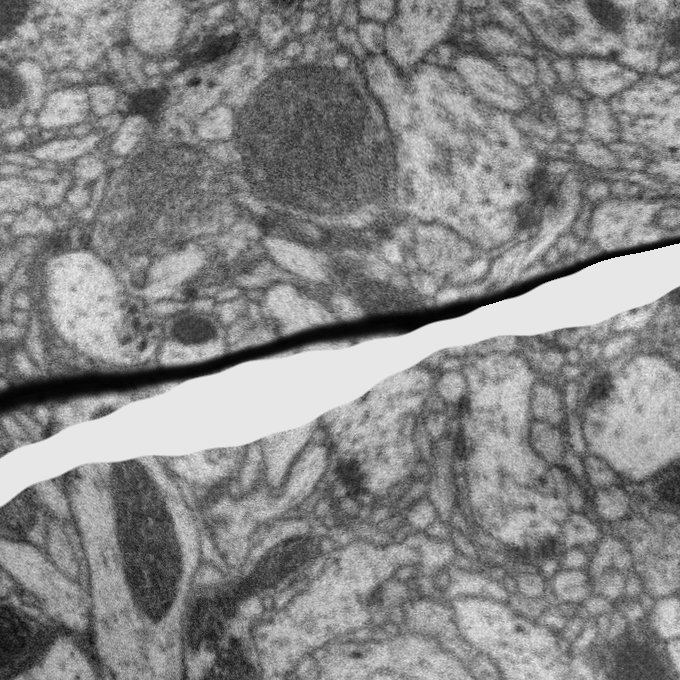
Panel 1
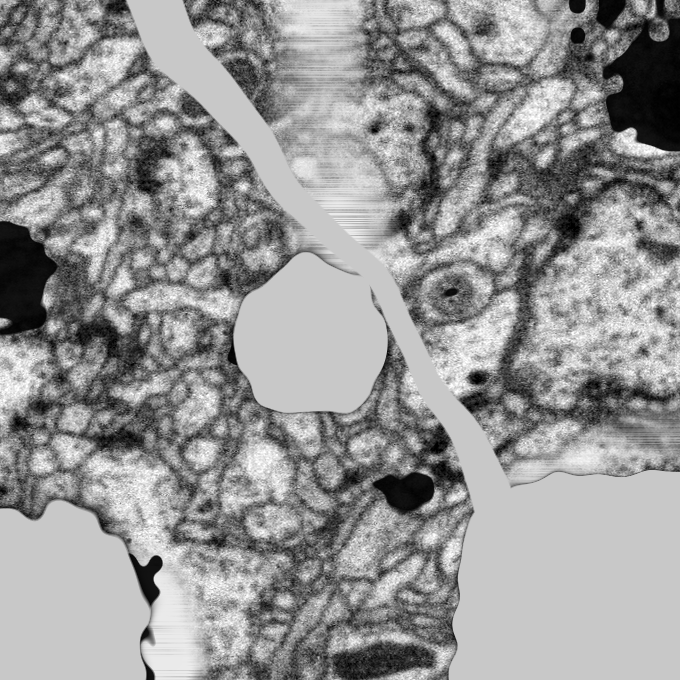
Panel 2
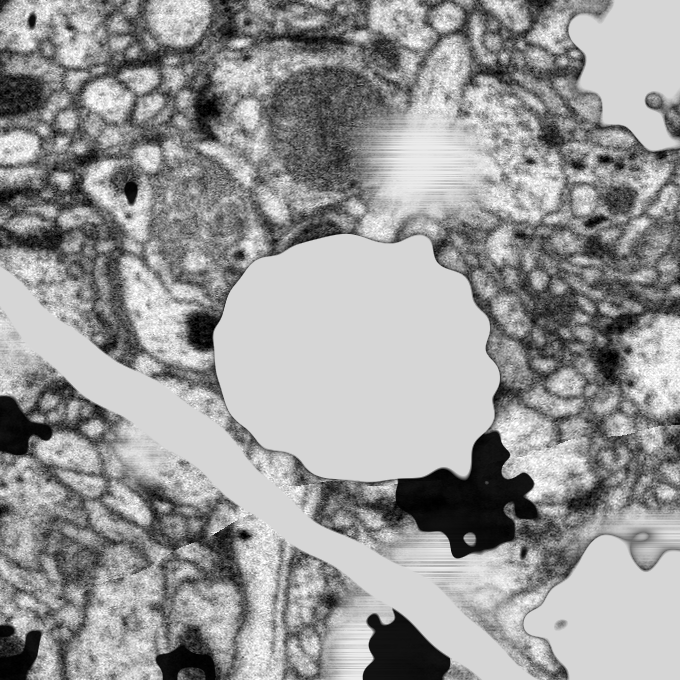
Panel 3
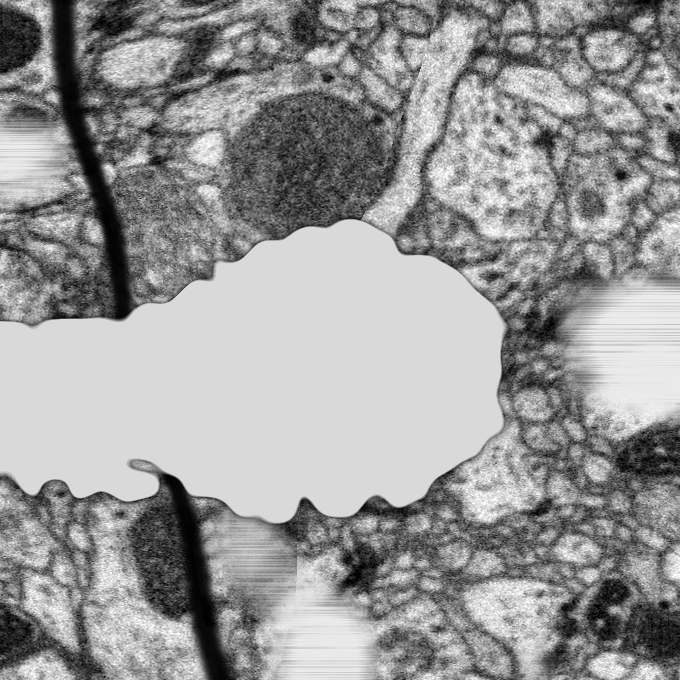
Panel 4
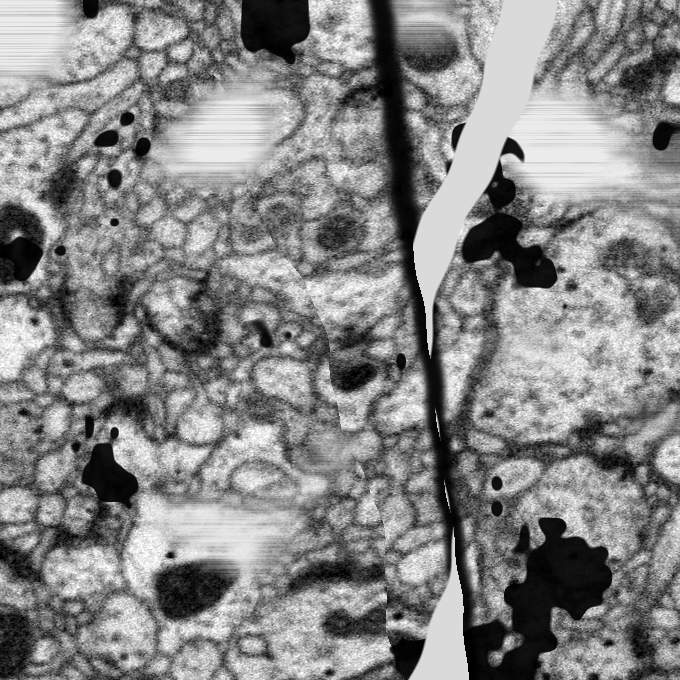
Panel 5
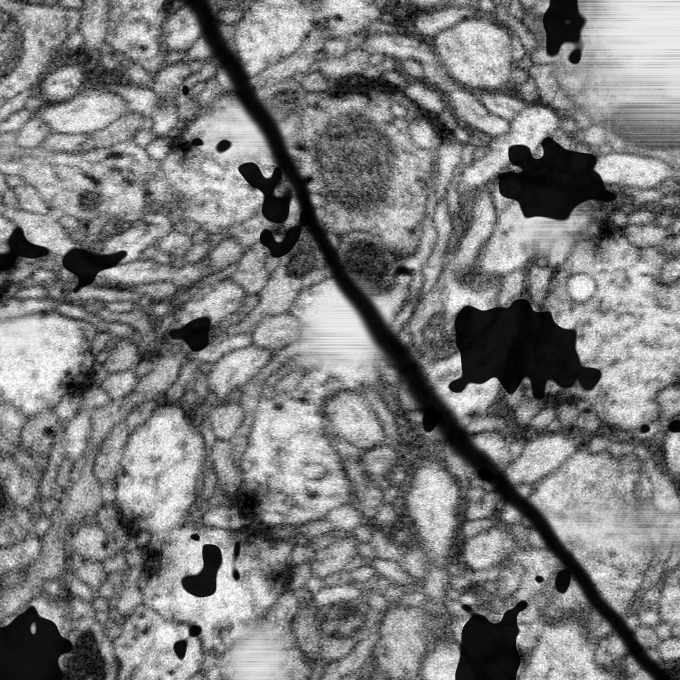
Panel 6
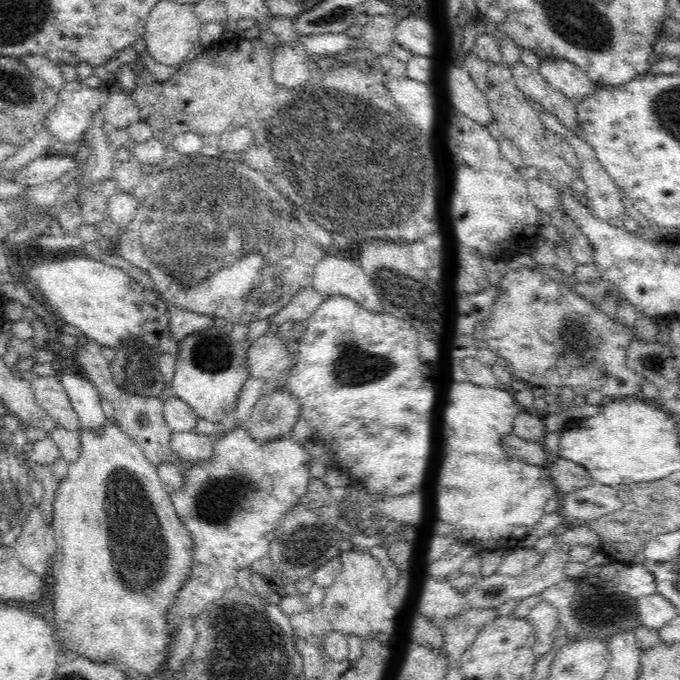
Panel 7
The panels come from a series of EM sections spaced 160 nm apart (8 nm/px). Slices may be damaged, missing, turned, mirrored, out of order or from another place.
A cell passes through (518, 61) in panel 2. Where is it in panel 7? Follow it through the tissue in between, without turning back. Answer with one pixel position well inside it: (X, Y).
(171, 30)

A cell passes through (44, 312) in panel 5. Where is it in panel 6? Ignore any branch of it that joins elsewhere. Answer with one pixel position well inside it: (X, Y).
(35, 358)

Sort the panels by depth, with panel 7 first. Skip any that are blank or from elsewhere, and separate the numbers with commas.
7, 1, 4, 3, 6, 2, 5

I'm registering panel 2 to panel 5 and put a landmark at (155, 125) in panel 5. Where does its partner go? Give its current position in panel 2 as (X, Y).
(150, 154)

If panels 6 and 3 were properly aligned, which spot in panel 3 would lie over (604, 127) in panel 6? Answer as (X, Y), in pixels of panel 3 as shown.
(50, 100)

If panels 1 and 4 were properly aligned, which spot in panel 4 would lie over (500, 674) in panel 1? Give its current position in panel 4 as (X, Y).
(496, 641)

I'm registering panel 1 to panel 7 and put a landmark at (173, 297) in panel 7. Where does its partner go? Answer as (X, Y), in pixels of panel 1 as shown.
(127, 284)

